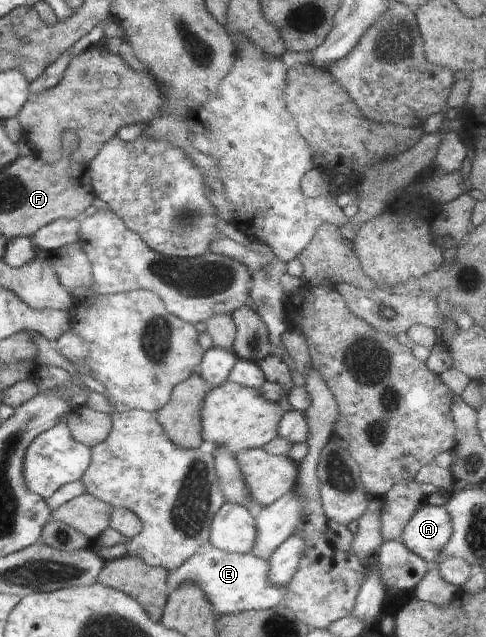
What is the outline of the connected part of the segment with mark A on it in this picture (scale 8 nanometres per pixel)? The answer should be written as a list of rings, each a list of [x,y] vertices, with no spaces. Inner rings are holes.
[[[424,504],[408,518],[401,535],[403,544],[417,556],[432,564],[450,540],[450,518],[443,507]]]

